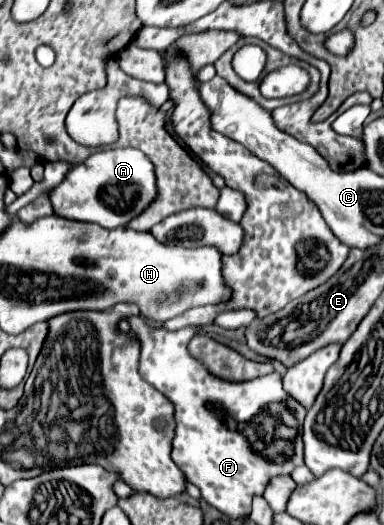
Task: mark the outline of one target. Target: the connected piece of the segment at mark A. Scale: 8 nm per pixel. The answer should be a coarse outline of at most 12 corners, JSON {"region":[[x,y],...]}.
{"region":[[136,148],[96,152],[48,192],[56,216],[126,226],[156,196]]}

